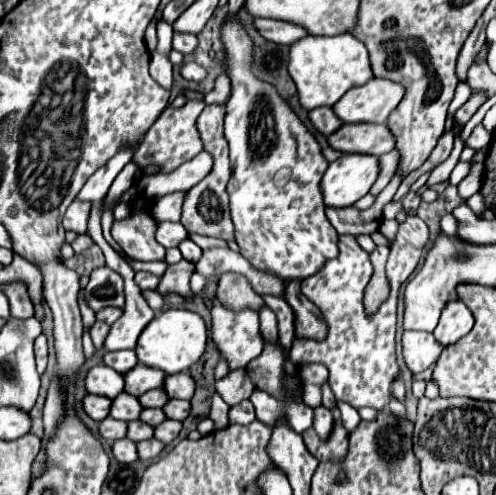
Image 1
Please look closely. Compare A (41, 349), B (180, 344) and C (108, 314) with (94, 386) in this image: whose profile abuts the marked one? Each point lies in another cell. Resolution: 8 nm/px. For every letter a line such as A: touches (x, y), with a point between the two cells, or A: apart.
A: apart
B: apart
C: apart

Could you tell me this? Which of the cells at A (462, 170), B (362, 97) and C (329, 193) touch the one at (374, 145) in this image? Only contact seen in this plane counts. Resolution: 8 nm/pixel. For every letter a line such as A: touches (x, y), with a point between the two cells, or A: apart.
A: apart
B: touches (364, 122)
C: touches (360, 153)

